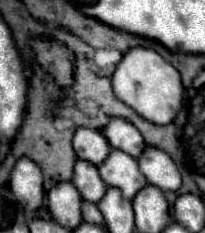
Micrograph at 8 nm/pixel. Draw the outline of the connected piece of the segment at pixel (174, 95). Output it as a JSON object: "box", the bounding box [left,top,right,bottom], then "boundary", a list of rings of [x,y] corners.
{"box":[112,47,184,125],"boundary":[[[134,47],[134,49],[126,51],[112,75],[112,87],[114,87],[116,97],[122,103],[126,103],[138,115],[142,115],[144,119],[148,119],[150,123],[156,123],[156,125],[172,123],[172,119],[176,117],[176,113],[182,107],[184,87],[182,87],[178,69],[152,49]]]}

